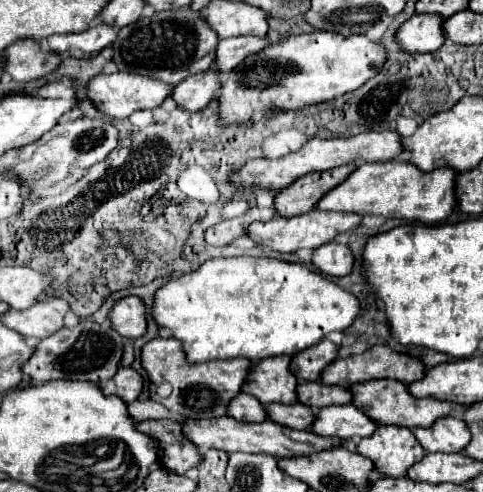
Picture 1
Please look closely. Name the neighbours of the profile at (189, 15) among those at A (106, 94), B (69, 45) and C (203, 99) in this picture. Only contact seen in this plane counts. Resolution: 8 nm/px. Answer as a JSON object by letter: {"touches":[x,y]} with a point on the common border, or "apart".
{"A":{"touches":[147,76]},"B":{"touches":[115,39]},"C":{"touches":[193,75]}}

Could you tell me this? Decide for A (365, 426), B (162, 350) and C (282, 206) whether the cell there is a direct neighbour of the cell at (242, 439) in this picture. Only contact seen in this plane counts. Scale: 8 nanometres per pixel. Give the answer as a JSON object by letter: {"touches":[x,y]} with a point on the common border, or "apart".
{"A":{"touches":[323,436]},"B":{"touches":[203,418]},"C":"apart"}

